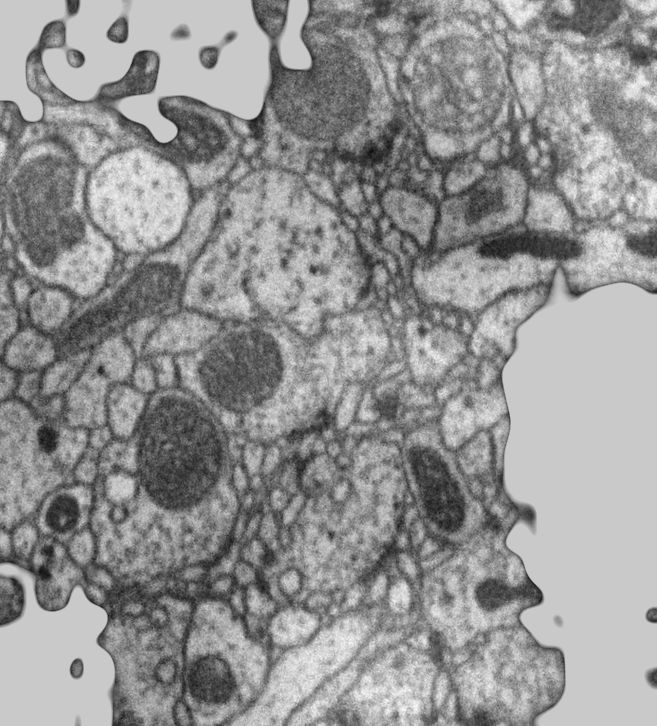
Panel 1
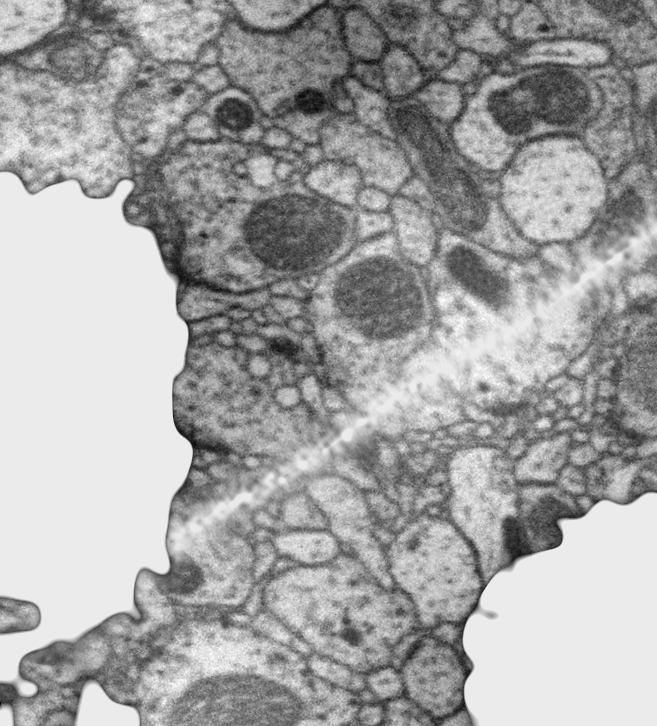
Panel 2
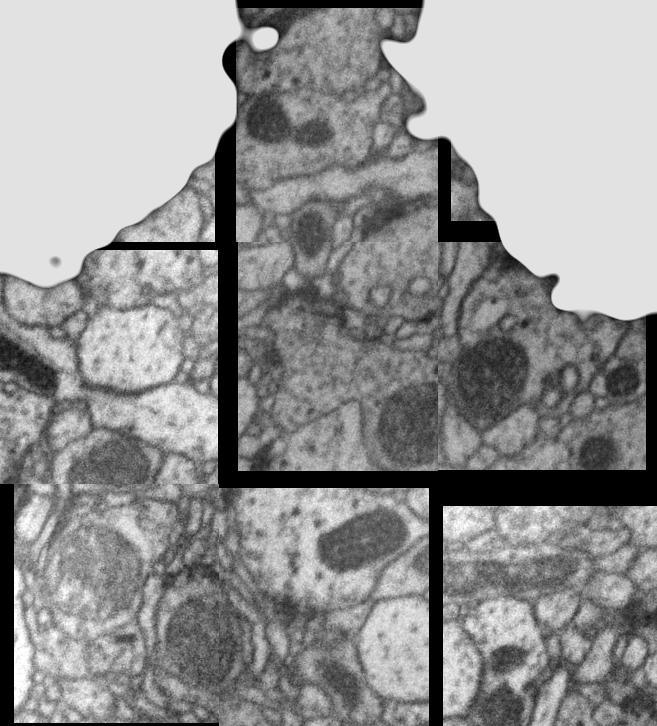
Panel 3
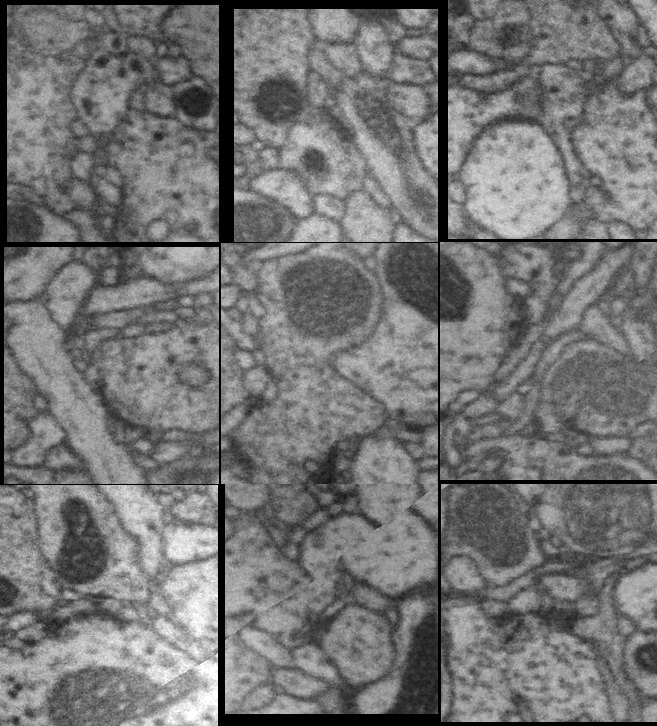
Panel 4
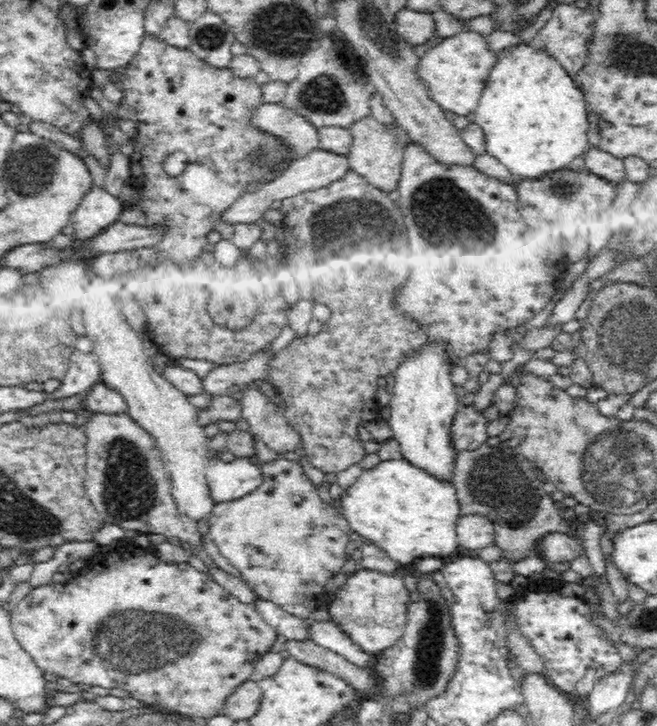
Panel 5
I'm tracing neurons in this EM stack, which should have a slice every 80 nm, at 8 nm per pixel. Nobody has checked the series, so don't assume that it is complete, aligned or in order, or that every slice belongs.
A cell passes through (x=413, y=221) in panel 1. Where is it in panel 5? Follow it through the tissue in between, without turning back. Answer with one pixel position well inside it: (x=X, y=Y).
(x=469, y=432)

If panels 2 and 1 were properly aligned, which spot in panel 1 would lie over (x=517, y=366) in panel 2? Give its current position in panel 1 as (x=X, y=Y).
(x=324, y=246)

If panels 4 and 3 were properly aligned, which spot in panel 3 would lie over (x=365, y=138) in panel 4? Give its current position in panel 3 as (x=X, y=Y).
(x=543, y=551)

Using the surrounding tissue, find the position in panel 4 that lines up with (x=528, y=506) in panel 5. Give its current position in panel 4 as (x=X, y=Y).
(x=517, y=546)

